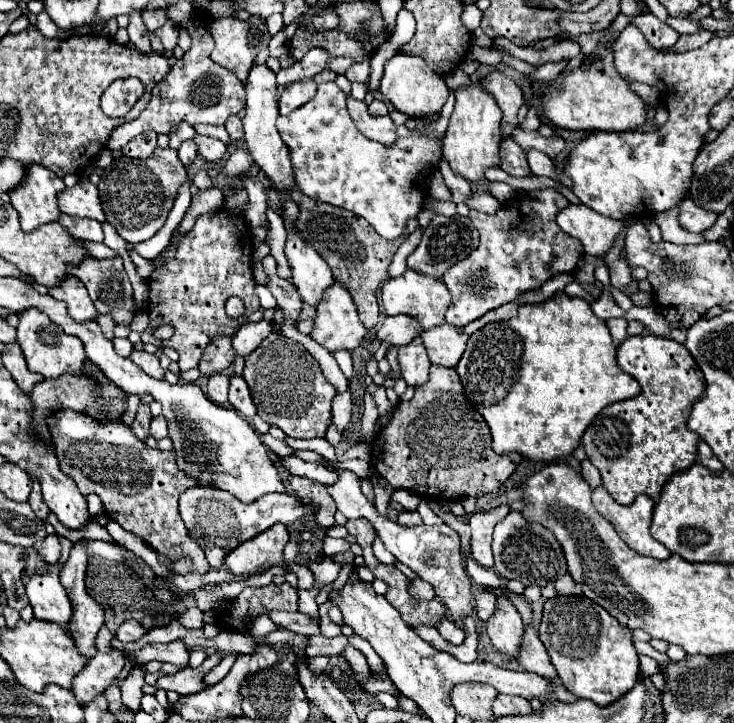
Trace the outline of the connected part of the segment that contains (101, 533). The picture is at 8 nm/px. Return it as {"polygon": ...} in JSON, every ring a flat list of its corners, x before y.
{"polygon":[[50,512,46,522,49,522,54,527,58,535,67,538,72,543,84,538,88,540,102,540,107,543,111,543,113,541,112,537,110,537,109,533,106,531,106,528,101,527,96,522,90,522,86,526,77,530,67,529,59,522,53,512]]}

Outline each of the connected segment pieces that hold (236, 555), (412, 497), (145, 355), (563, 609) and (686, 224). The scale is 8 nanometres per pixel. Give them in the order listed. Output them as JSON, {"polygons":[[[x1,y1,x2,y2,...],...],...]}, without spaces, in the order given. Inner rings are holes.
{"polygons":[[[276,523,264,533,238,545,238,549,232,549,224,557,224,563,232,573,254,573,260,565,284,565,282,549,288,539,286,525]],[[396,489,396,491,392,493,392,501,398,503,398,505,402,505,406,511,414,511,414,509,418,507,418,503,420,503,420,497,418,497,416,493,412,493,412,491]],[[132,349,130,359,132,359,136,365,140,365,148,375,152,375,152,377,156,377,156,379,162,379,162,377,164,377,164,369,160,367,156,355,152,355,152,353,148,353,148,351]],[[556,595,548,599,544,603,538,637,564,687,578,697,596,701,596,705,610,705,638,681,638,655,630,629,584,595]],[[688,197,680,205,680,225,692,233,704,233,716,223,716,213,696,207]]]}

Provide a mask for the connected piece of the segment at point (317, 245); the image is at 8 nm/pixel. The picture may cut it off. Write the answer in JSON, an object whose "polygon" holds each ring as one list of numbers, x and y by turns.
{"polygon":[[292,189,292,199,300,207,300,221,296,225,302,237,308,243,312,243,314,249,318,249,322,259,330,265,334,279,344,283,350,289,358,307,360,321,364,323,366,329,372,329,378,323,378,315,380,315,376,289,380,287,380,283,388,279,388,267,392,263,392,257,398,251,398,247,404,243,404,239,408,237,408,231,400,239,388,241,380,237,376,229,368,221,358,217,356,213,348,213,328,203,312,201,310,197,304,197,300,189]]}

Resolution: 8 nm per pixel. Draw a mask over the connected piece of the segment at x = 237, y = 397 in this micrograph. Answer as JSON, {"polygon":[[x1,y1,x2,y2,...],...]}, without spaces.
{"polygon":[[238,375,230,377,230,403,246,419,252,419,256,415,256,405,254,405,254,401,250,397,248,385,244,383,244,377,238,377]]}

